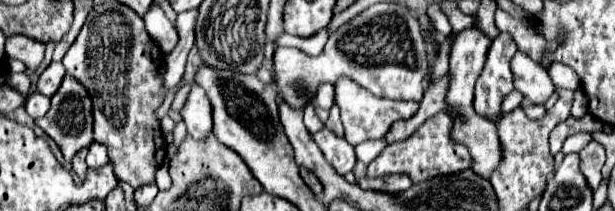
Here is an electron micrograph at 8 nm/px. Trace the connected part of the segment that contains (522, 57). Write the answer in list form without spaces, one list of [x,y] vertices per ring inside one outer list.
[[[516,52],[510,68],[514,74],[514,88],[520,90],[532,104],[544,104],[552,96],[554,84],[548,72],[528,54]]]

